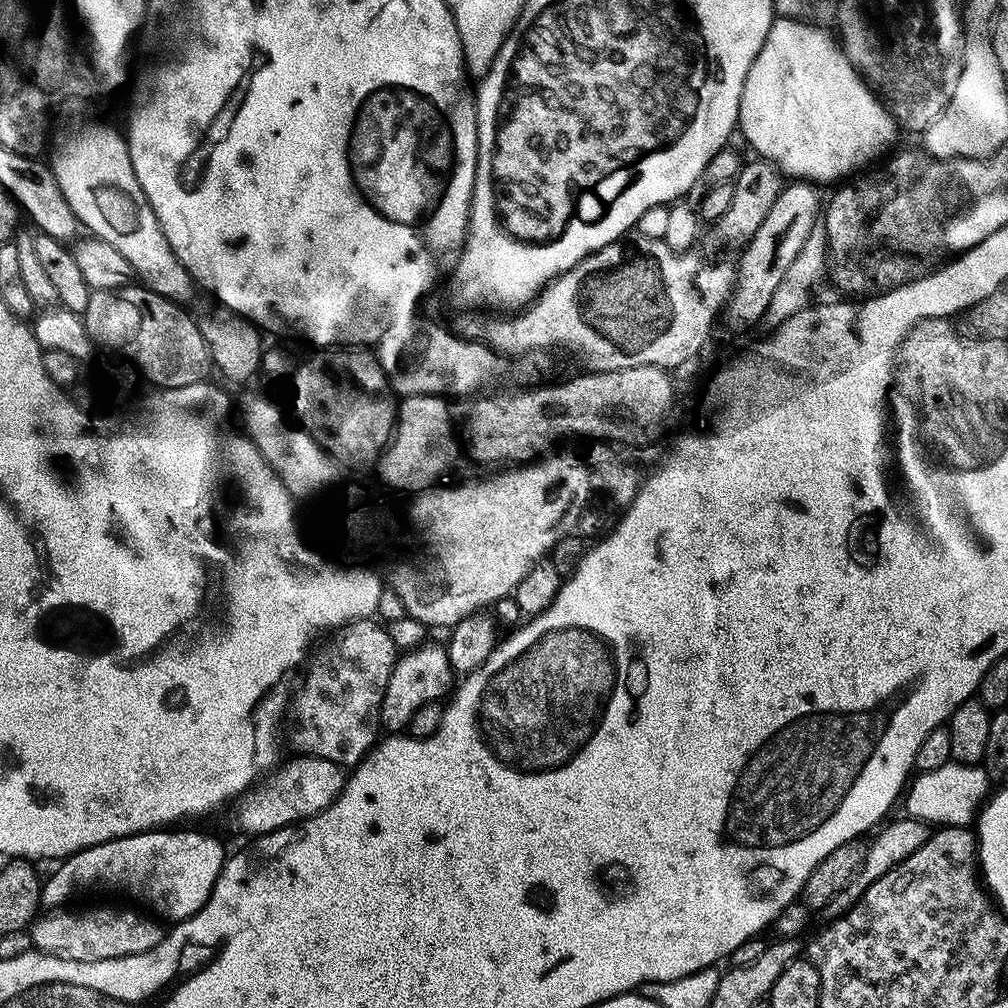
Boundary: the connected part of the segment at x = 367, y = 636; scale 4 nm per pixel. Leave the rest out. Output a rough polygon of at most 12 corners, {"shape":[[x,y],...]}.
{"shape":[[354,620],[286,708],[297,753],[355,766],[381,731],[398,659]]}

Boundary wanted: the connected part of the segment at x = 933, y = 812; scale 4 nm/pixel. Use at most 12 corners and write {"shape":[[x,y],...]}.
{"shape":[[948,761],[917,773],[905,813],[969,825],[985,801],[983,767]]}

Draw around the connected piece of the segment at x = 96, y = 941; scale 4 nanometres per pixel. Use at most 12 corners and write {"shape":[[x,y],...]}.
{"shape":[[132,908],[48,910],[30,925],[46,956],[98,962],[142,954],[161,921]]}

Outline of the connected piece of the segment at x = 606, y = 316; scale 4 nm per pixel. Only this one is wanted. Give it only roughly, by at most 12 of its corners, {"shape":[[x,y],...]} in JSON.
{"shape":[[651,255],[583,281],[600,335],[648,340],[671,320]]}

